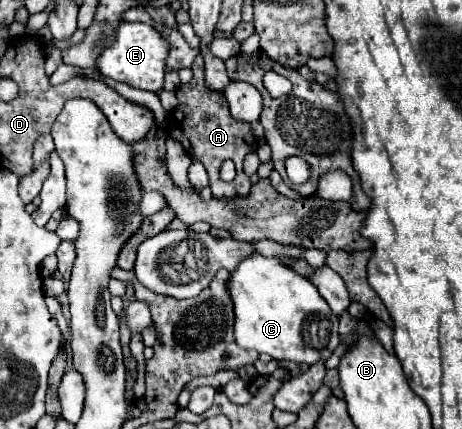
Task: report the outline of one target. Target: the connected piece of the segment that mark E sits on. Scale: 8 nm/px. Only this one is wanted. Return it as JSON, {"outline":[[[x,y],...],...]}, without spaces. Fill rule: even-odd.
{"outline":[[[121,23],[117,29],[117,39],[113,47],[109,47],[99,57],[99,71],[105,77],[111,77],[115,81],[123,81],[137,89],[147,91],[161,91],[163,89],[163,77],[165,77],[165,61],[169,55],[169,41],[151,25],[145,23]]]}

